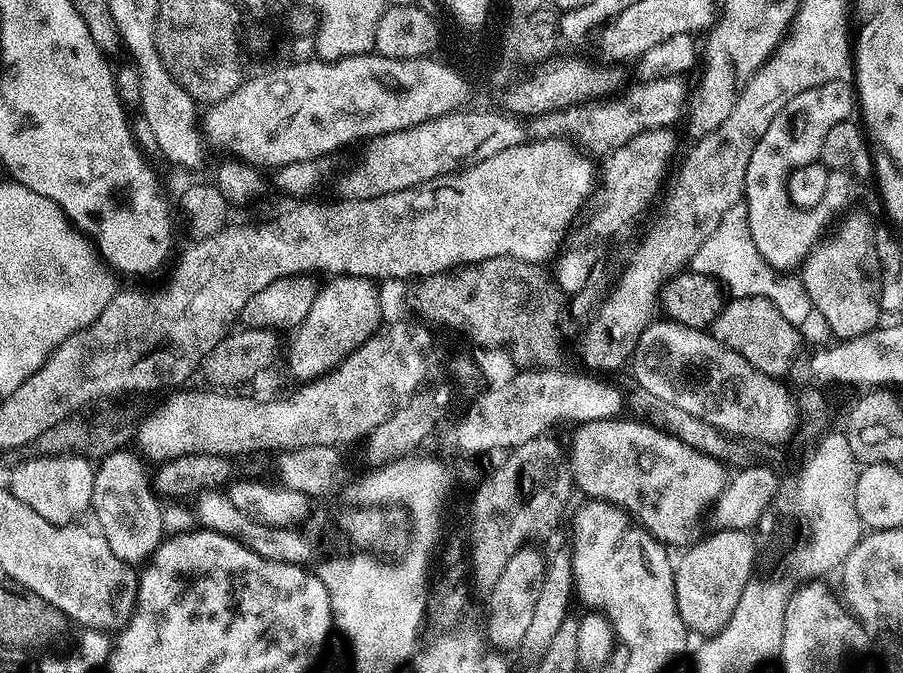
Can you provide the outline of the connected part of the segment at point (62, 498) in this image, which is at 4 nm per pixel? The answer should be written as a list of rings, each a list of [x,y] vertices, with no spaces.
[[[50,456],[33,458],[9,471],[6,486],[20,502],[30,506],[39,517],[54,525],[71,524],[91,507],[88,476],[94,471],[91,461],[83,456]]]

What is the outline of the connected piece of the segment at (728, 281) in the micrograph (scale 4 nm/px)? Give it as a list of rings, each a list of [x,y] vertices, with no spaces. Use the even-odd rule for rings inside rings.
[[[741,205],[727,210],[720,219],[719,225],[692,256],[690,266],[693,271],[706,273],[708,276],[715,276],[716,279],[719,279],[733,299],[762,296],[774,302],[782,316],[791,324],[802,326],[810,314],[813,315],[812,299],[799,277],[780,277],[783,275],[769,267],[762,258],[762,254],[758,252],[754,240],[750,238],[748,211]],[[739,210],[740,216],[736,216],[736,212]],[[732,224],[740,224],[740,228],[732,228]]]

